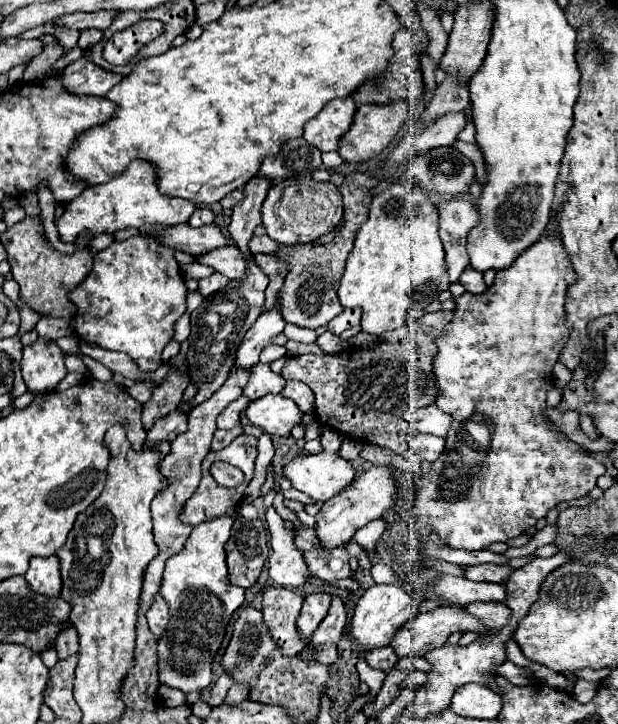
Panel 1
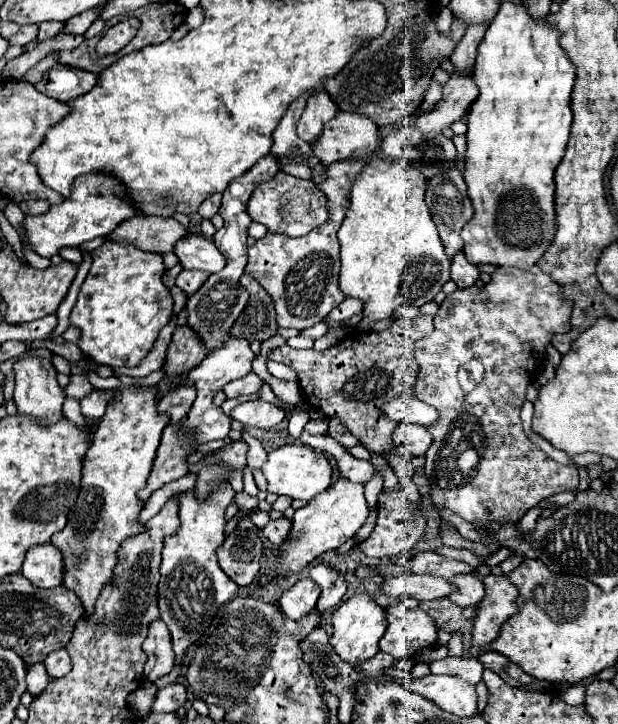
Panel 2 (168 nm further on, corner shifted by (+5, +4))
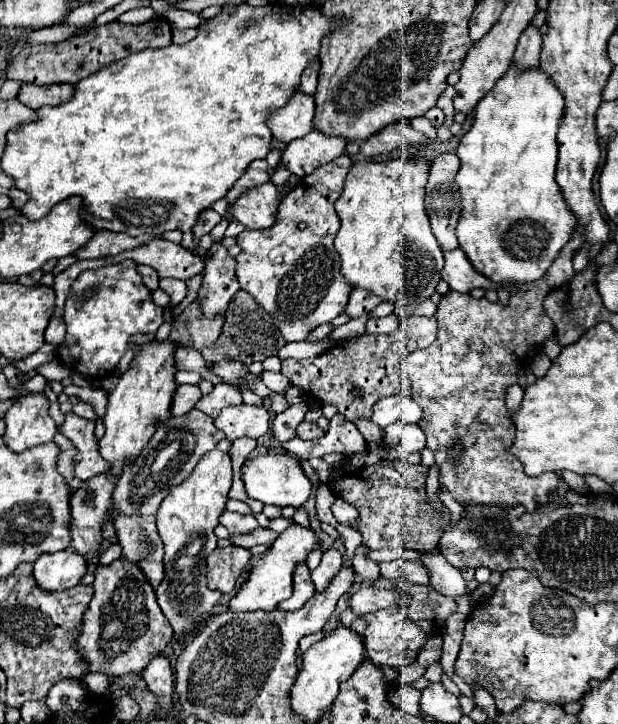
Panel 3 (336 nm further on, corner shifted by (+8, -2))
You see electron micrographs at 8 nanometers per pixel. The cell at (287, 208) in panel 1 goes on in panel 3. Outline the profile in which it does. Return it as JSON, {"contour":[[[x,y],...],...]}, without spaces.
{"contour":[[[272,181],[248,189],[232,211],[226,211],[228,219],[242,223],[246,229],[268,229],[278,221],[278,207],[284,195],[292,191],[292,185],[276,187]]]}

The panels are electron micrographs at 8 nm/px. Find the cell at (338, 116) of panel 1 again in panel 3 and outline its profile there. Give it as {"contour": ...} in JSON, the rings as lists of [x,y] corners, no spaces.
{"contour":[[[298,91],[282,109],[276,109],[270,115],[268,127],[280,143],[288,145],[290,141],[304,137],[314,129],[314,113],[314,97]]]}

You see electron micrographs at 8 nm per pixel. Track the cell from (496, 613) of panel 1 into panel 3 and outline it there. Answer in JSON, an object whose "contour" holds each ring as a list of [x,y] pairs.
{"contour":[[[438,551],[426,553],[422,557],[422,563],[428,567],[430,571],[430,585],[446,597],[458,597],[458,595],[466,595],[466,581],[460,575],[460,569],[452,567]]]}

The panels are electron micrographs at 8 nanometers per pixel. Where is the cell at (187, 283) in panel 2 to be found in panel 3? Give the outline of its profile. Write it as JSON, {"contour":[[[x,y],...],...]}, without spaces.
{"contour":[[[160,279],[160,289],[164,289],[168,295],[170,295],[170,303],[172,305],[178,305],[186,293],[188,293],[188,287],[186,287],[186,281],[180,281],[180,279]]]}

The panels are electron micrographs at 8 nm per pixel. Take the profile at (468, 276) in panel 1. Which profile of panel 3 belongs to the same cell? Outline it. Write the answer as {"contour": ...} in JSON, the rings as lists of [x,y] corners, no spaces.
{"contour":[[[460,249],[446,251],[444,259],[446,259],[446,265],[444,265],[444,271],[442,271],[442,279],[450,285],[452,291],[470,293],[476,287],[482,287],[482,289],[498,289],[498,287],[502,287],[502,285],[496,285],[494,281],[490,281],[488,277],[480,275],[472,267],[472,263],[464,255],[464,251],[460,251]]]}

